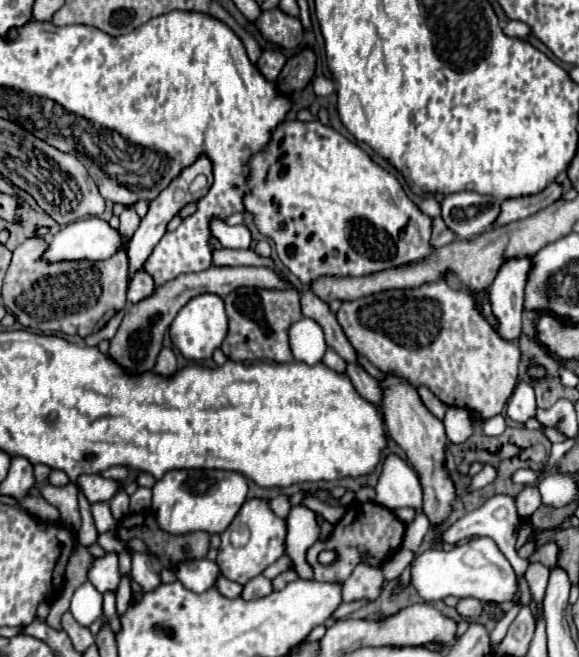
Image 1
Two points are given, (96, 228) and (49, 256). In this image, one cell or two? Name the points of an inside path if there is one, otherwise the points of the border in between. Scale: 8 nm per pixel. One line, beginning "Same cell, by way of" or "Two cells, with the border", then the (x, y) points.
Same cell, by way of (72, 242)

